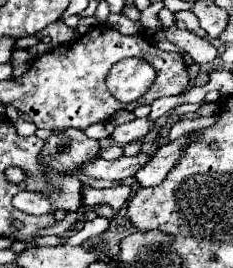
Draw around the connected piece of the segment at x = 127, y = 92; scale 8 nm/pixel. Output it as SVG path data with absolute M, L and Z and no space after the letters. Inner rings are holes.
M123 58L115 64L107 76L107 90L121 102L131 102L135 96L143 96L155 78L155 68L141 58ZM123 64L129 64L123 74Z

